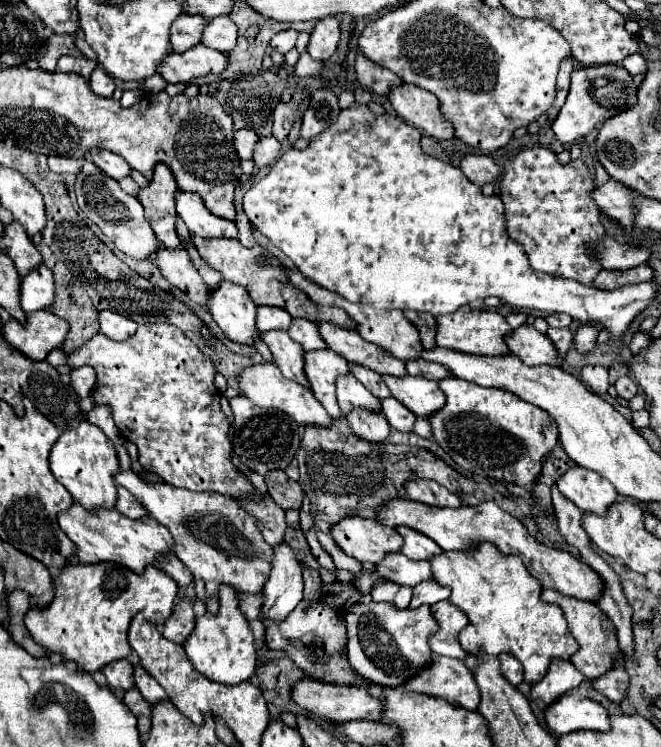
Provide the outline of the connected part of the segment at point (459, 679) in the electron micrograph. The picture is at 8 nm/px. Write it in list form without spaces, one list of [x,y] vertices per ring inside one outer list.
[[[433,654],[433,662],[407,680],[403,688],[455,702],[467,710],[477,710],[479,706],[479,688],[475,678],[465,662],[457,658]]]

